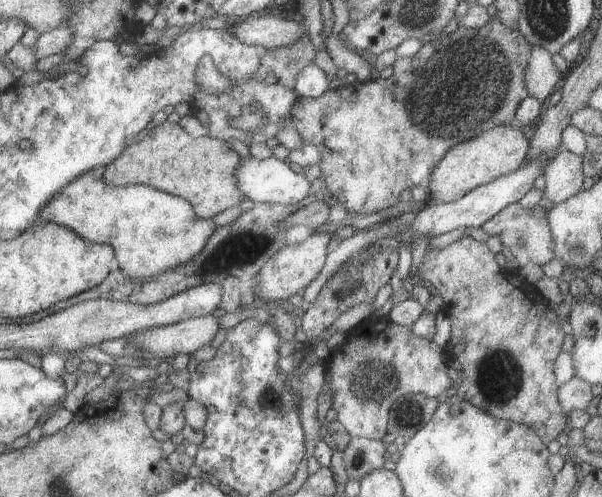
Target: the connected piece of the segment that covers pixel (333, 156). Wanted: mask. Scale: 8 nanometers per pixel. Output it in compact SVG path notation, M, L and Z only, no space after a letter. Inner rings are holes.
M496 16L489 18L488 22L480 28L463 28L456 27L451 33L437 32L429 39L429 42L421 43L420 49L414 56L410 58L396 57L392 64L392 74L386 80L372 78L370 81L356 80L349 86L327 89L318 98L308 98L298 96L297 102L291 110L291 117L294 121L294 126L303 144L316 146L320 152L320 180L324 182L326 190L331 197L336 198L338 205L346 210L349 216L355 214L372 214L391 207L399 202L399 193L404 189L411 189L414 186L420 186L426 190L429 184L430 174L436 168L436 164L440 162L442 156L449 149L458 145L460 142L466 142L484 131L492 129L494 126L514 125L516 110L518 104L527 98L528 92L524 87L523 75L525 68L528 65L531 47L528 42L522 37L522 34L515 29L510 29L499 22ZM398 88L404 89L405 96L403 100L395 100L392 93Z

